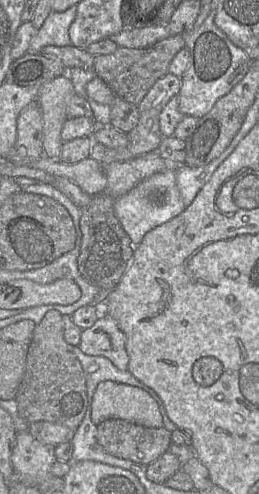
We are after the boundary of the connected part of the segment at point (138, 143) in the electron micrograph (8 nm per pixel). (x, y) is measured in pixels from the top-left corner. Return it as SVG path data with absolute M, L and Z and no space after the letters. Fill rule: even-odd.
M167 73L159 78L137 105L139 118L137 125L127 133L128 144L120 149L128 149L127 155L139 155L157 151L162 135L159 129L159 115L181 88L181 78Z

